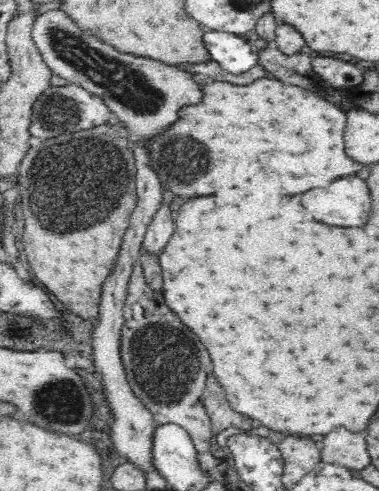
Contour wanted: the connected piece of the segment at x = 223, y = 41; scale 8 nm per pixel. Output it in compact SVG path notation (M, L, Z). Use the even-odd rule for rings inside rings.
M205 30L204 42L210 59L230 71L242 74L258 63L259 52L253 45L253 37Z

